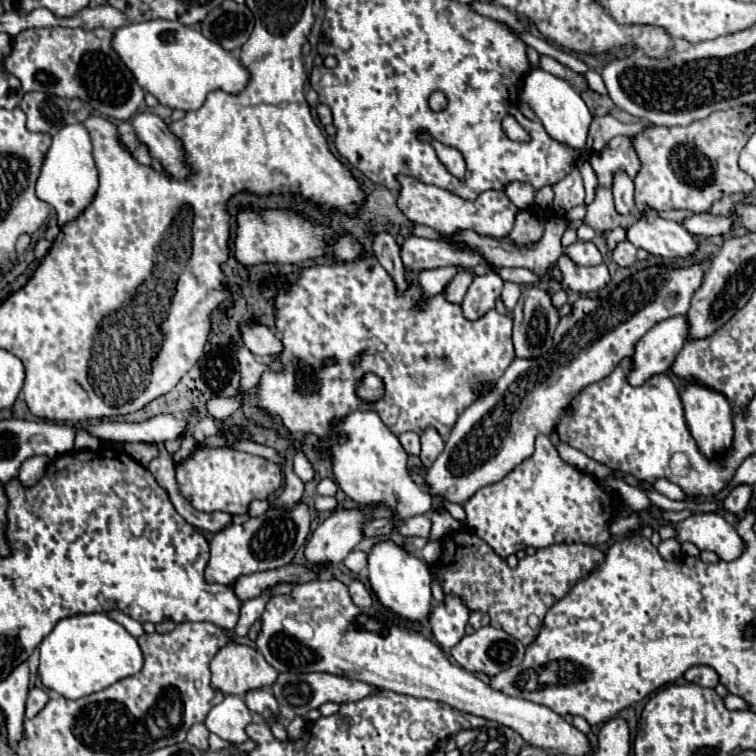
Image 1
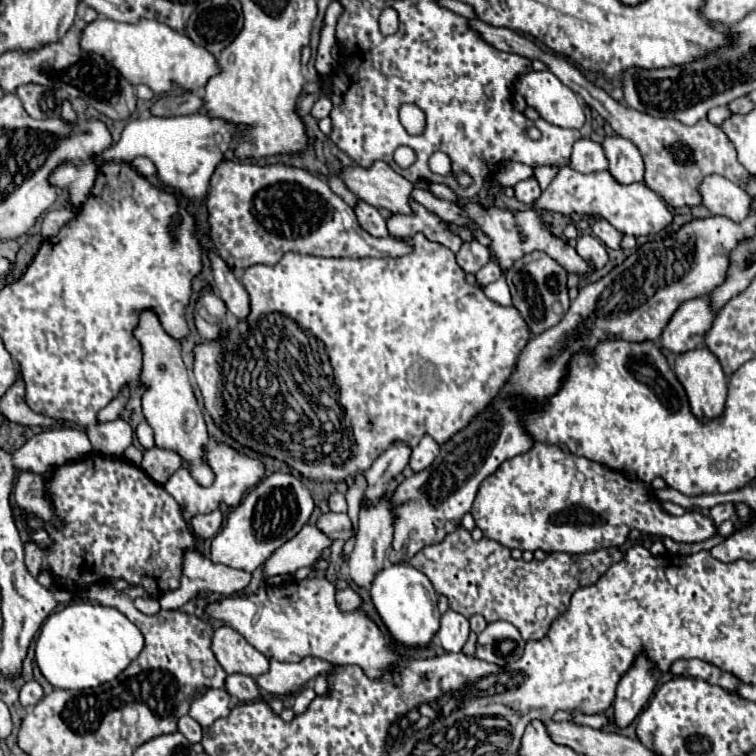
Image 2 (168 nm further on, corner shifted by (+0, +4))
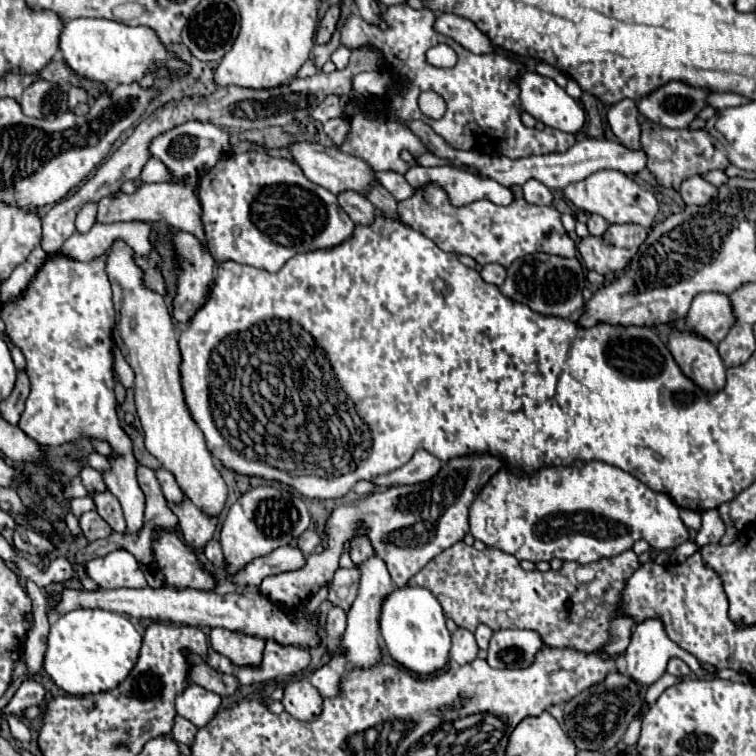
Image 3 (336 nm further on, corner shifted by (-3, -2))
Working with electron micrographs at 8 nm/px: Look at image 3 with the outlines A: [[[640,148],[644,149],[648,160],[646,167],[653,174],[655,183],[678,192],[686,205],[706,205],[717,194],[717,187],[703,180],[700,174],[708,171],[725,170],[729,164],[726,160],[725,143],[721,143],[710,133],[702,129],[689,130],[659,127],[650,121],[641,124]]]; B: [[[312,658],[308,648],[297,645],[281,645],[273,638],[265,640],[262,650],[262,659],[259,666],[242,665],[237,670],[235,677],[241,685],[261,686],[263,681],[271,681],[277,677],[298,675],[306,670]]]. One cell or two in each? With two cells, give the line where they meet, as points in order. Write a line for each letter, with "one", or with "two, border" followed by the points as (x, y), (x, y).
A: two, border (699, 175), (695, 174), (686, 177), (677, 187), (678, 191)
B: one

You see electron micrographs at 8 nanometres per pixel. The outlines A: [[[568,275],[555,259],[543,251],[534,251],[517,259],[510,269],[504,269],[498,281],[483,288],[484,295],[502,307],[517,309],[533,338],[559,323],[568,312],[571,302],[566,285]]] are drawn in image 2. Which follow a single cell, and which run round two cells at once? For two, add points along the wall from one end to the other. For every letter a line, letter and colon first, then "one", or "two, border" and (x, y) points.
A: two, border (507, 270), (505, 280), (511, 293), (512, 305)

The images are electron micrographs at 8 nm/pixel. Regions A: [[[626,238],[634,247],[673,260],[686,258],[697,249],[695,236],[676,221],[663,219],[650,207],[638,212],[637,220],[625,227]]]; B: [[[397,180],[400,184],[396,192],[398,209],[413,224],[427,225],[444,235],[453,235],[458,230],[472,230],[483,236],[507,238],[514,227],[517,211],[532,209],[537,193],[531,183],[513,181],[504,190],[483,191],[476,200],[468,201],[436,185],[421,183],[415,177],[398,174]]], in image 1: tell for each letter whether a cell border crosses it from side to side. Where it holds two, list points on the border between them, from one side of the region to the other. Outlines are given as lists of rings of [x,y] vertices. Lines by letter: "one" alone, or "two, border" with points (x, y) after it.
A: one
B: two, border (502, 190), (508, 199), (518, 209)

